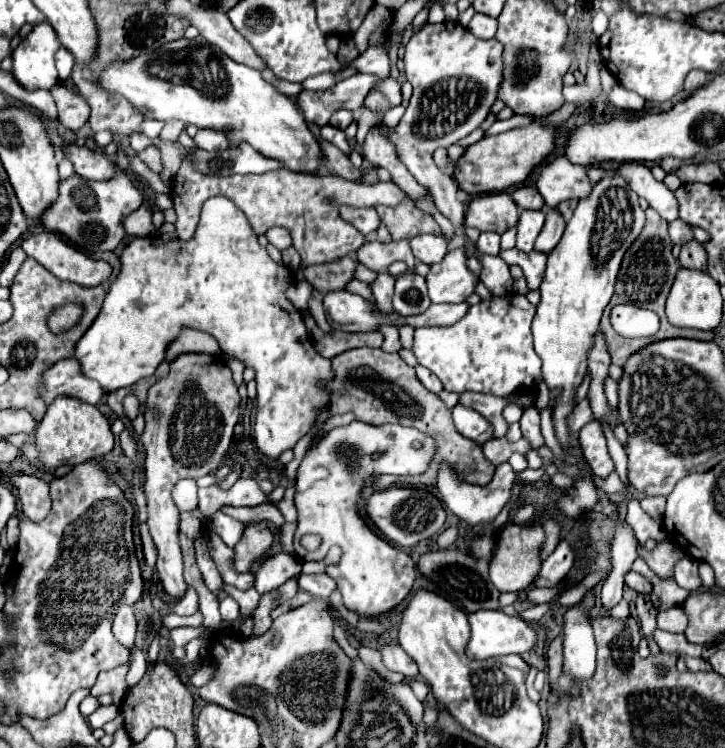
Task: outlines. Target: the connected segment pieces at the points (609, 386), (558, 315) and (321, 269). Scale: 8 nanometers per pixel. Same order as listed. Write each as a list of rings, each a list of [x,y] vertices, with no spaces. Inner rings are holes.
[[[608,377],[605,380],[604,391],[610,407],[613,407],[613,409],[617,408],[617,405],[618,405],[617,383],[611,377]]]
[[[619,175],[603,177],[595,183],[591,193],[579,201],[561,241],[547,259],[541,283],[541,303],[537,305],[537,315],[533,319],[533,337],[535,351],[543,361],[543,379],[547,387],[563,387],[553,409],[553,425],[561,445],[569,441],[565,419],[575,407],[573,395],[587,371],[587,349],[591,347],[603,309],[611,301],[621,259],[643,229],[645,213],[639,207],[639,197],[627,187],[627,181]],[[617,187],[625,189],[625,205],[619,201]]]
[[[339,257],[339,259],[329,261],[329,263],[306,268],[304,275],[315,289],[335,291],[335,289],[343,289],[347,285],[347,281],[353,279],[355,265],[357,263],[351,257]]]

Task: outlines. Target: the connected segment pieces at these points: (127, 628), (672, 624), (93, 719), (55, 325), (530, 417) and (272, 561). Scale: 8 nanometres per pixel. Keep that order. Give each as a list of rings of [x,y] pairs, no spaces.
[[[129,605],[119,607],[119,611],[115,615],[115,621],[113,621],[113,635],[115,635],[115,639],[123,647],[131,649],[133,643],[135,643],[135,633],[137,633],[137,619],[135,619],[133,607],[129,607]]]
[[[673,607],[667,611],[657,613],[657,627],[671,631],[671,633],[683,633],[689,625],[689,617],[683,611],[683,607]]]
[[[101,705],[97,711],[93,711],[91,715],[89,715],[89,725],[93,727],[93,729],[97,729],[97,727],[103,727],[107,721],[111,721],[111,719],[115,719],[115,715],[119,713],[119,709],[115,707],[115,705]]]
[[[65,305],[65,309],[55,309],[55,313],[51,313],[49,317],[51,331],[53,333],[67,331],[71,325],[75,325],[75,321],[79,321],[79,317],[81,317],[79,305]]]
[[[525,407],[525,413],[519,423],[521,423],[523,439],[529,441],[531,449],[539,449],[545,445],[545,439],[541,435],[541,425],[539,425],[539,413],[535,407]]]
[[[277,553],[277,555],[263,559],[259,567],[253,571],[253,577],[255,577],[253,587],[263,595],[271,589],[277,589],[279,585],[283,585],[283,581],[299,573],[301,573],[299,557]]]

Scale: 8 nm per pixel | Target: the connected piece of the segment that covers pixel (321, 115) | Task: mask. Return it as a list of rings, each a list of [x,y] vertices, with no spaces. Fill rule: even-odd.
[[[357,73],[349,79],[339,81],[327,91],[303,91],[301,95],[297,95],[297,107],[307,121],[323,127],[339,109],[361,109],[369,91],[383,81],[385,77],[379,75]]]

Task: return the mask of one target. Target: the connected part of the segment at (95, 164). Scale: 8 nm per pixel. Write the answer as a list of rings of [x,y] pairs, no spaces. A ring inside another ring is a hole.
[[[69,145],[63,149],[65,159],[73,163],[75,175],[83,179],[93,179],[93,181],[105,181],[111,179],[115,173],[115,165],[111,159],[107,159],[101,151],[91,151],[87,147],[77,147]]]

